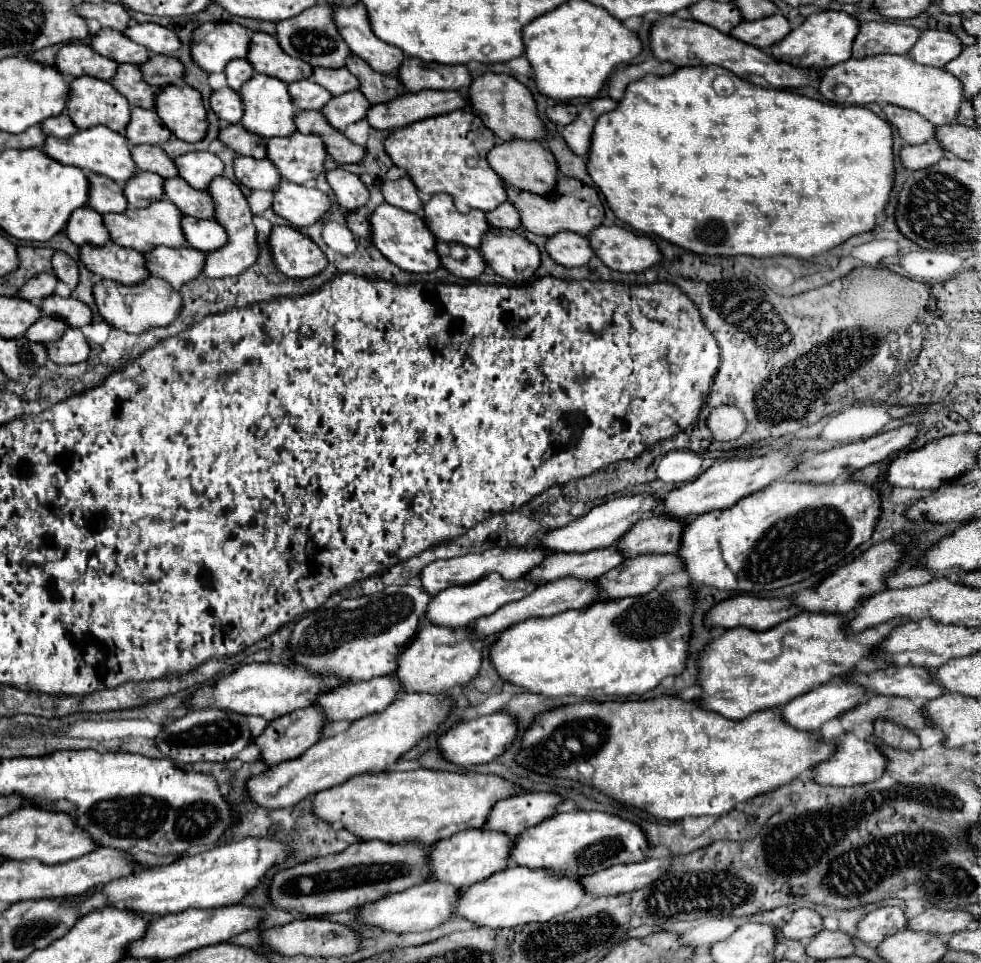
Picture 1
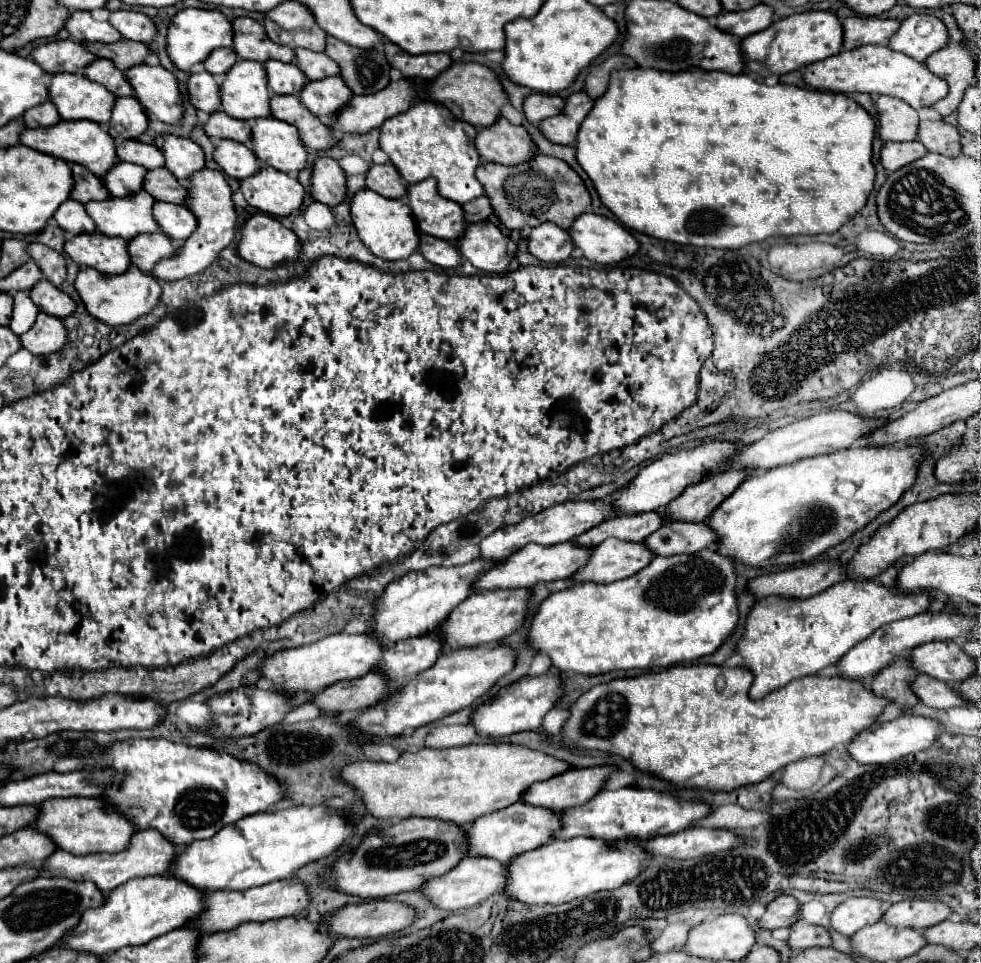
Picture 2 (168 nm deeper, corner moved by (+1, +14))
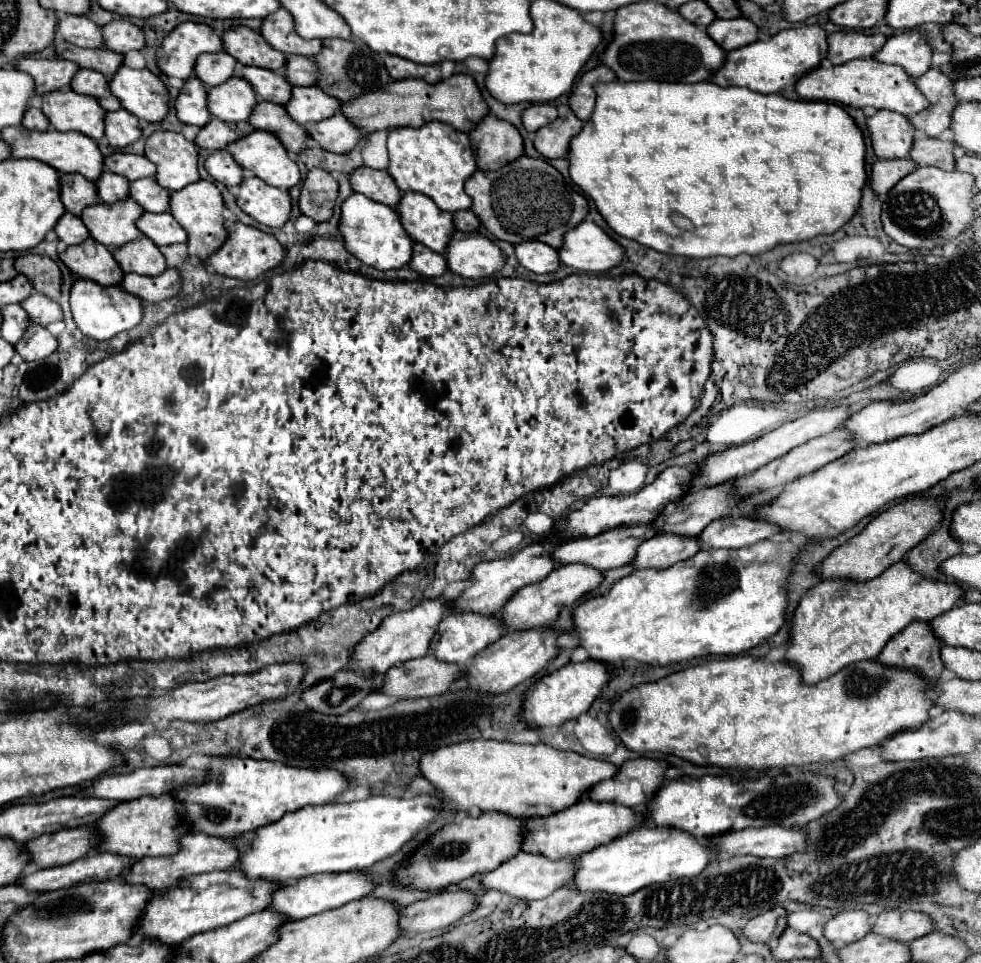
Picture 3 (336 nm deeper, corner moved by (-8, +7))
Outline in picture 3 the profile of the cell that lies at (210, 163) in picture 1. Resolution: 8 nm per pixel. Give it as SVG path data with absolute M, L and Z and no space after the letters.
M155 131L145 143L145 157L157 165L155 179L169 191L179 191L199 179L197 147L181 133Z

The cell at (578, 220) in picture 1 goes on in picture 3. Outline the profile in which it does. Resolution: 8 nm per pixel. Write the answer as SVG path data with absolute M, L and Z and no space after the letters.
M521 157L497 171L475 171L467 179L465 191L471 195L471 209L479 215L483 227L495 239L515 245L523 241L541 241L559 249L565 229L575 229L589 213L589 201L565 183L563 175L545 159Z

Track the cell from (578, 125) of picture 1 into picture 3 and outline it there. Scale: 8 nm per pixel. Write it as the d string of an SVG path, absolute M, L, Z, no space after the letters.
M569 111L567 115L555 119L555 123L549 123L535 133L535 149L547 159L567 157L571 139L581 131L581 127L583 121L573 111Z

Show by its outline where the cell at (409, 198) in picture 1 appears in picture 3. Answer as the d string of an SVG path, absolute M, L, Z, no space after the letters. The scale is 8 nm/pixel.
M359 167L351 173L351 185L357 193L363 193L389 207L397 207L401 201L401 191L399 191L397 183L393 183L393 179L387 171Z

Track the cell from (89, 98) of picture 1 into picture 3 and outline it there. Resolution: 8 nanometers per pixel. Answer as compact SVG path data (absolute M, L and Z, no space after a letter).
M59 89L43 95L43 113L59 131L79 131L91 139L101 139L105 133L105 109L91 95Z

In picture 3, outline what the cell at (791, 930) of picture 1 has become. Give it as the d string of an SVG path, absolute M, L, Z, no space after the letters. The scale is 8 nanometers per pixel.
M773 907L767 913L751 919L745 925L743 933L751 941L767 943L773 937L779 937L785 931L785 925L787 925L787 911L783 907Z

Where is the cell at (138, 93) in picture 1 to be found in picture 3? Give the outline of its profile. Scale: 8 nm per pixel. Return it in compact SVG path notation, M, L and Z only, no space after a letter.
M81 69L75 79L71 81L71 89L79 91L83 95L95 95L101 103L101 107L105 107L107 111L117 111L121 109L121 101L111 93L109 89L109 81L105 75L101 75L99 71L93 69Z

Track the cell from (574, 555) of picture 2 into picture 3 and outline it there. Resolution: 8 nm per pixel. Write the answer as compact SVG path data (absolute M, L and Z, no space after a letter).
M639 525L639 527L619 527L619 529L611 529L607 533L595 535L595 537L581 537L575 541L567 541L563 545L559 545L553 553L551 559L557 565L573 565L573 563L583 563L589 565L597 571L607 571L607 569L615 569L615 567L623 567L627 565L633 555L635 555L635 547L639 547L639 543L643 543L645 539L653 537L655 533L649 529L649 525Z

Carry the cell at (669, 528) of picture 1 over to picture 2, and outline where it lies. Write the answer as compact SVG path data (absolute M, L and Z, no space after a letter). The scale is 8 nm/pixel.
M746 472L710 474L702 482L686 488L682 496L672 500L666 506L666 512L674 520L706 520L714 508L718 508L718 504L722 504L722 500L726 500L746 478Z

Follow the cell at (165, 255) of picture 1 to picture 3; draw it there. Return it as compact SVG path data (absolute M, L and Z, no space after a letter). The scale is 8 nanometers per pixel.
M135 239L117 251L113 251L115 259L123 267L125 273L141 273L141 275L159 275L167 265L159 247L151 239Z

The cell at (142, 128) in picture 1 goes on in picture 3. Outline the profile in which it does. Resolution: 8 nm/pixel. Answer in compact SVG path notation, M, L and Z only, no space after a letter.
M125 109L107 113L105 137L113 147L123 149L141 137L141 121Z

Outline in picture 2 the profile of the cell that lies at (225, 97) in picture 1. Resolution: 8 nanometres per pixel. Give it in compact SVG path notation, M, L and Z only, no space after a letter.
M208 72L190 74L186 86L188 86L188 100L196 110L210 114L220 106L220 88L212 74Z

